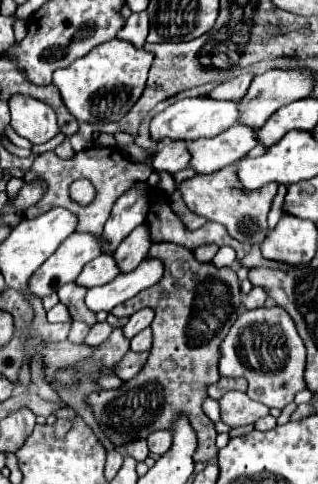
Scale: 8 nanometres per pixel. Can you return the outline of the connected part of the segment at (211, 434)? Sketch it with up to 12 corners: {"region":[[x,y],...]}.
{"region":[[153,243],[163,279],[115,317],[155,311],[135,379],[85,403],[115,447],[187,417],[217,455],[201,405],[241,307],[233,269]]}

